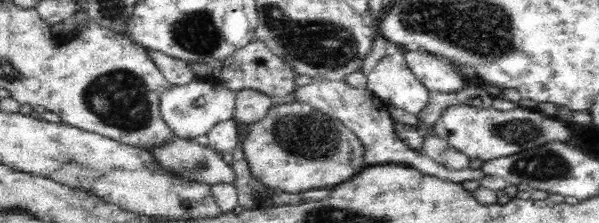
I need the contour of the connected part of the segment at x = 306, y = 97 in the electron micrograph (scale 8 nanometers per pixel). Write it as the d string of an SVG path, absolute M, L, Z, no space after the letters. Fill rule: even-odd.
M315 81L309 85L294 85L292 89L296 102L310 105L313 109L320 110L324 116L335 117L344 122L344 125L353 131L364 144L365 164L403 164L419 169L426 175L439 177L444 181L455 183L464 183L464 181L480 181L485 173L481 169L471 169L462 167L462 169L450 169L436 163L430 159L423 150L412 149L408 147L402 138L397 136L394 129L394 121L388 113L387 104L384 103L374 92L366 89L357 89L350 86L346 81Z

